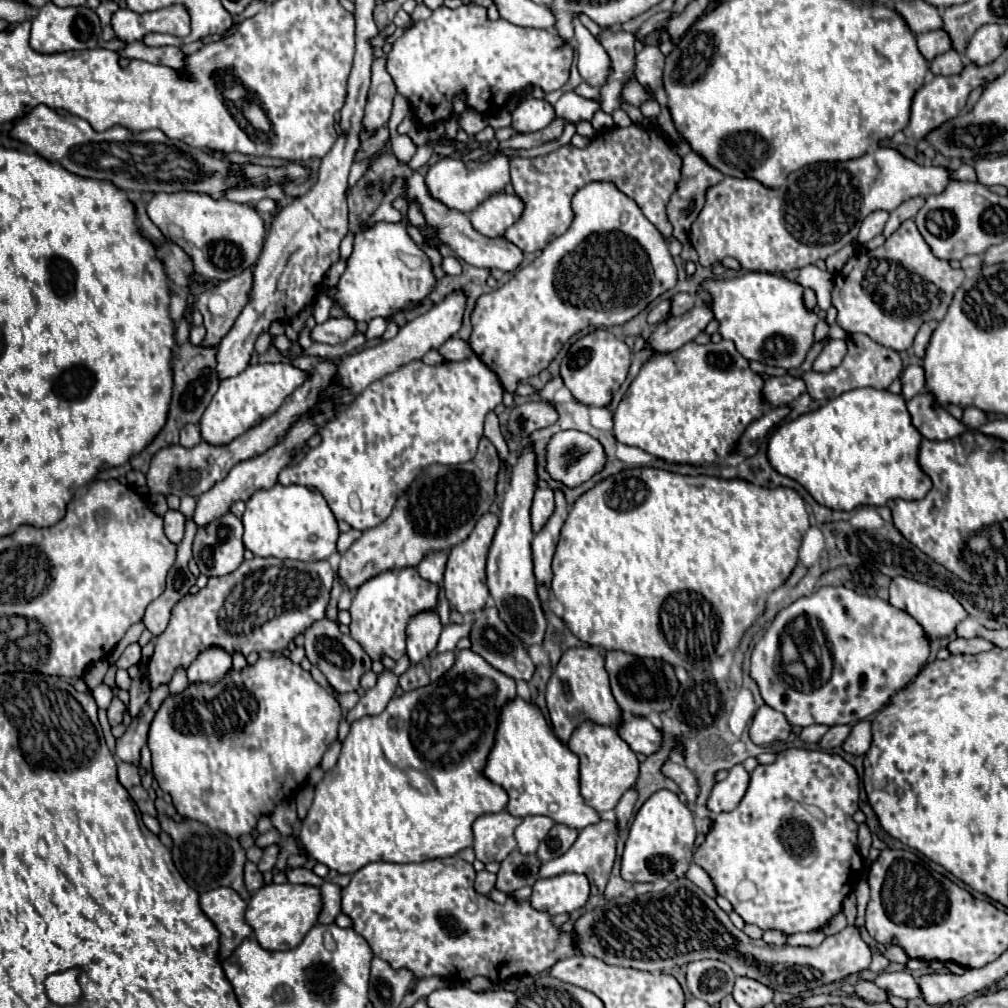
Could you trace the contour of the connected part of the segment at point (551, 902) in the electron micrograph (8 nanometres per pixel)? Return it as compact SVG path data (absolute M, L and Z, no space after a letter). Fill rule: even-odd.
M559 874L533 884L529 898L535 910L555 914L571 914L585 906L589 898L589 882L583 874Z

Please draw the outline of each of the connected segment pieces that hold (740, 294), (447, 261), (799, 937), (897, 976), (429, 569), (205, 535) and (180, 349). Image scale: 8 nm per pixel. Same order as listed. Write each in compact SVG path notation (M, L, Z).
M745 272L729 280L705 280L703 288L713 296L713 314L719 320L719 332L733 340L747 360L785 370L799 368L813 346L813 332L819 316L805 306L803 286L769 272Z
M454 257L444 258L441 267L449 275L459 275L463 272L461 263Z
M813 930L813 932L805 932L805 934L791 934L787 938L787 944L791 946L807 946L807 948L815 948L819 946L823 940L823 932L821 930Z
M883 972L877 976L875 984L893 996L901 996L905 1000L921 996L921 988L917 980L907 972Z
M433 552L429 554L427 558L421 560L417 572L423 580L429 580L429 582L441 582L443 580L443 570L445 570L445 562L447 562L447 552Z
M231 512L229 514L223 514L221 518L209 522L209 526L201 526L197 528L197 534L195 534L195 540L193 540L193 558L199 566L199 570L205 574L205 576L225 576L225 574L231 574L241 562L243 562L243 524L237 516L233 516Z
M177 330L177 350L175 350L175 358L173 358L173 376L175 376L175 388L173 388L173 402L171 402L171 410L169 410L169 418L165 428L157 434L157 438L145 448L145 452L139 456L145 460L145 468L149 464L149 460L153 458L153 454L165 446L177 444L179 442L179 432L185 424L193 422L199 424L199 418L203 414L203 410L209 406L213 394L219 388L219 378L217 378L217 346L195 346L189 340L189 334L183 334L183 330Z

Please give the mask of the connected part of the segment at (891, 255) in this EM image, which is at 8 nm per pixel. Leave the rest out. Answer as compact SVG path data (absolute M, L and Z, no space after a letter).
M913 220L903 222L885 240L883 246L879 246L875 250L859 252L835 276L835 280L833 280L833 306L839 312L837 322L849 334L861 332L861 334L867 334L875 342L879 342L879 344L895 350L895 352L907 350L913 344L913 338L915 338L915 334L923 322L929 322L929 320L939 322L945 316L945 312L953 300L953 294L961 286L963 278L965 278L965 272L961 268L955 270L949 266L949 262L933 256L933 252L929 250L927 242L919 234Z

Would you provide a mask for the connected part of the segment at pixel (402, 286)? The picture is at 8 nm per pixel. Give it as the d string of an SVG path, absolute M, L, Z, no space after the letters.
M399 197L393 203L402 214L401 222L377 222L371 228L359 230L353 240L353 252L347 258L347 268L339 278L334 298L324 293L315 304L314 318L317 324L329 319L334 302L357 322L371 322L381 316L389 320L399 310L423 302L435 290L435 274L429 256L411 240L407 232L407 201Z

